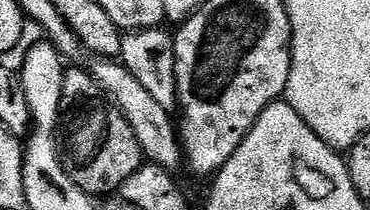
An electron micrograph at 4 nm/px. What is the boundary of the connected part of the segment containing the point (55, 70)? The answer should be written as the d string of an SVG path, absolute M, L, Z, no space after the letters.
M41 41L30 49L18 73L32 122L32 130L24 143L24 158L28 161L56 161L60 158L60 139L56 132L60 127L58 115L64 97L64 66L66 63L59 50L49 41Z

